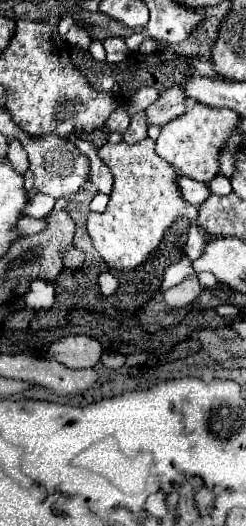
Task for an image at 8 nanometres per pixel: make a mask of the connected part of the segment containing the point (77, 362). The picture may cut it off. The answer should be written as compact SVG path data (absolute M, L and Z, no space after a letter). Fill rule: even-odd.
M73 335L73 337L63 337L59 341L55 341L49 351L47 357L63 363L65 367L71 369L89 369L95 367L101 359L101 343L87 337L87 335Z

